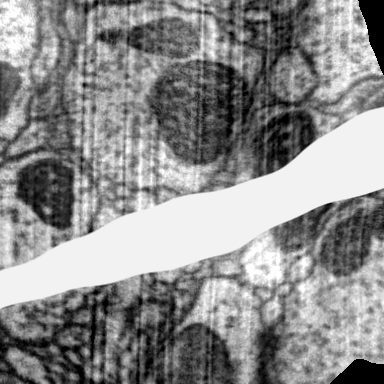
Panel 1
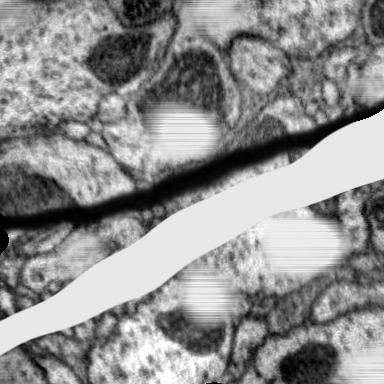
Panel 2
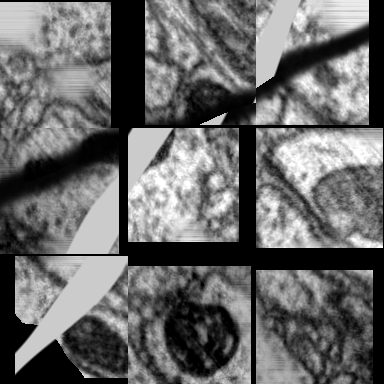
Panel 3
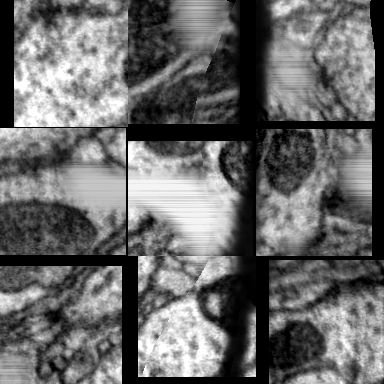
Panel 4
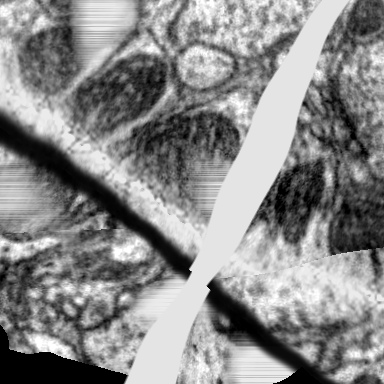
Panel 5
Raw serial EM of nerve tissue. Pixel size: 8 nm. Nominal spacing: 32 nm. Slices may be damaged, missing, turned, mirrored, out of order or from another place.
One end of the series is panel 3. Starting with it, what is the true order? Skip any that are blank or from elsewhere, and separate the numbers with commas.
3, 4, 5, 1, 2

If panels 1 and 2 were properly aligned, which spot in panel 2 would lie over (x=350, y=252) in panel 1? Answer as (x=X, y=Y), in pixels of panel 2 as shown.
(x=111, y=53)

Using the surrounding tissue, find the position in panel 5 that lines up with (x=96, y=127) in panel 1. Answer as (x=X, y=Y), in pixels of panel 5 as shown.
(x=273, y=304)

